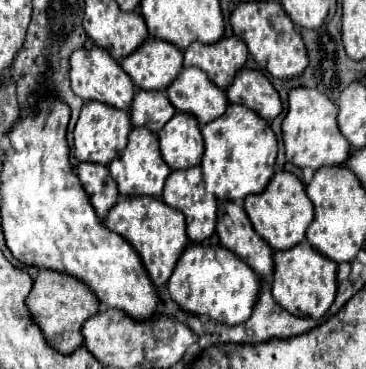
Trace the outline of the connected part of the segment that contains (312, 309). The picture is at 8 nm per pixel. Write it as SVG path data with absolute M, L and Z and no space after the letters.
M306 240L290 250L280 250L274 254L274 286L272 294L284 310L296 316L322 318L334 302L336 296L336 262L316 252Z

